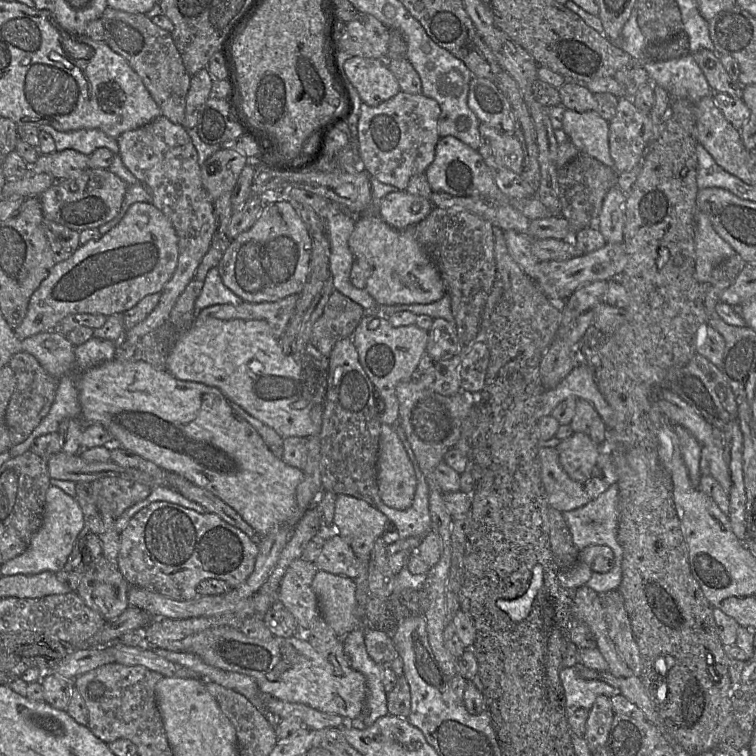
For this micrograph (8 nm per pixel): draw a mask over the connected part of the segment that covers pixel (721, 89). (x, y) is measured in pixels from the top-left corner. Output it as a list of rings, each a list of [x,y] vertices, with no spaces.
[[[700,49],[693,53],[693,58],[714,93],[724,93],[732,98],[742,98],[744,86],[730,78],[716,51]]]

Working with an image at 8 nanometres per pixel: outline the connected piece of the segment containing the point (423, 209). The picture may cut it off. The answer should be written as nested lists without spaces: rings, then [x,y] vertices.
[[[397,191],[379,201],[377,214],[395,229],[407,229],[425,219],[433,208],[428,199]]]

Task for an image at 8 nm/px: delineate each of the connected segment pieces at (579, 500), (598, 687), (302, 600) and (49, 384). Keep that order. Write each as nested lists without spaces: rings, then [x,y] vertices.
[[[539,446],[538,457],[549,507],[567,512],[590,502],[583,486],[572,480],[562,468],[554,447]]]
[[[578,665],[565,667],[559,677],[564,689],[568,713],[579,708],[590,709],[600,695],[611,698],[621,695],[620,690],[599,680],[585,680],[579,675]]]
[[[301,558],[294,560],[282,578],[278,603],[295,618],[301,632],[309,631],[321,618],[312,582],[317,569],[314,563]]]
[[[27,352],[14,354],[8,366],[14,371],[16,386],[5,412],[5,422],[11,446],[15,446],[24,442],[50,411],[56,396],[58,381],[44,370],[33,355]]]

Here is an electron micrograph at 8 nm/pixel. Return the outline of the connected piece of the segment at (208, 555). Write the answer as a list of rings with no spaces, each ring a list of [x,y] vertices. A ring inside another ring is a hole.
[[[166,501],[152,502],[135,513],[119,537],[117,567],[126,582],[130,586],[145,588],[176,601],[197,598],[196,588],[206,579],[223,580],[231,588],[238,588],[252,574],[259,551],[257,541],[219,516],[211,513],[200,514]]]

